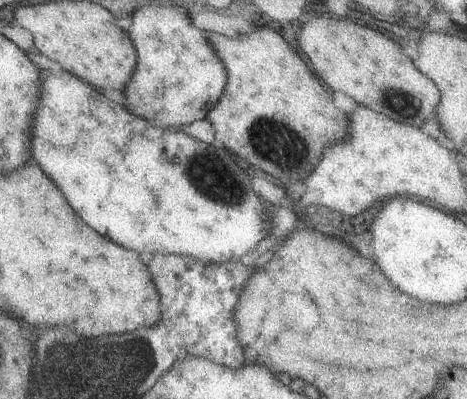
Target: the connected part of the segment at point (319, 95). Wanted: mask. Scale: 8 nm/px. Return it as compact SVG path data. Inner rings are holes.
M255 27L251 34L239 34L235 38L221 34L205 36L227 74L219 102L205 114L215 130L215 144L273 178L287 172L289 178L303 180L317 164L321 148L349 134L345 114L333 106L331 96L323 90L315 74L273 30Z

